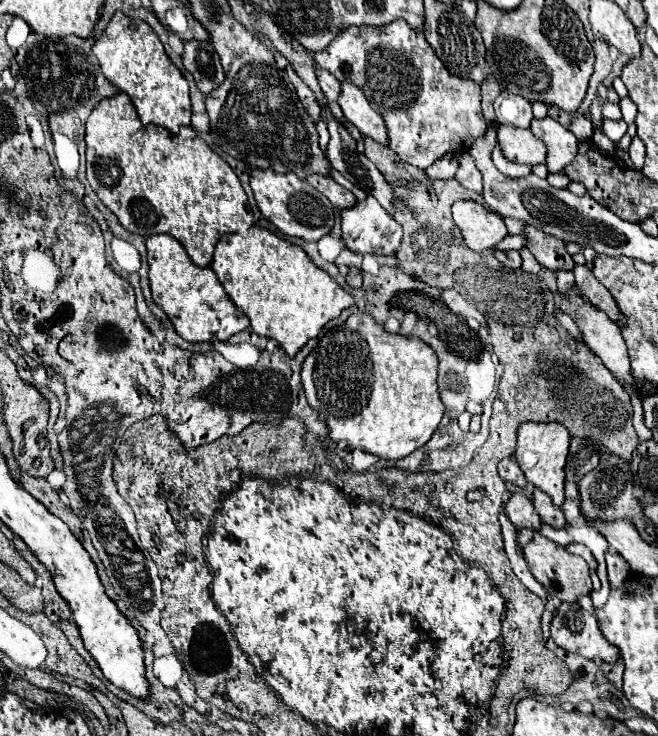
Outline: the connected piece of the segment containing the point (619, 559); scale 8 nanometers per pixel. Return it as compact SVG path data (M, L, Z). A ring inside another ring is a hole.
M608 551L606 553L606 563L608 563L608 577L610 577L610 585L612 587L620 587L620 583L624 583L624 579L628 577L628 563L622 555L618 555L616 551Z

